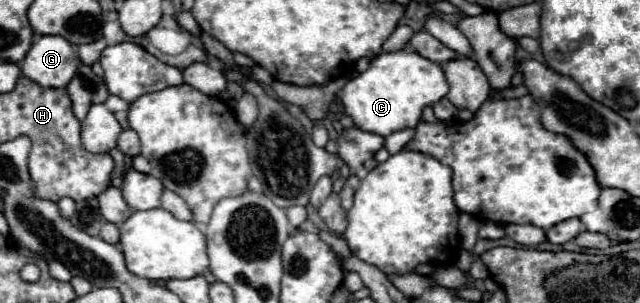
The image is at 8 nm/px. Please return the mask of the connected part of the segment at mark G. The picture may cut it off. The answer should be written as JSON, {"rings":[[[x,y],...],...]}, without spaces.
{"rings":[[[42,35],[32,43],[20,69],[40,87],[66,87],[78,65],[80,59],[74,55],[72,43],[60,35]]]}

